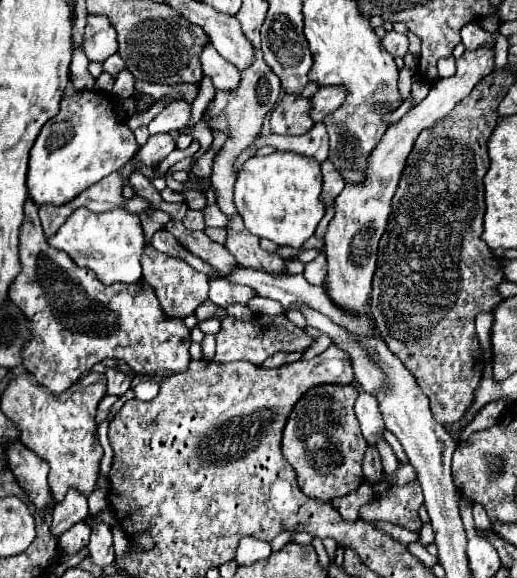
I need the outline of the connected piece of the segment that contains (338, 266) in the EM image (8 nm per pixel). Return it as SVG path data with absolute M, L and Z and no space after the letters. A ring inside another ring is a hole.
M479 48L475 52L465 52L457 60L457 72L451 78L437 80L427 98L411 108L399 122L391 124L383 138L377 142L375 150L367 158L365 176L359 184L345 184L343 192L335 198L335 216L329 222L325 234L323 252L327 256L327 294L331 300L351 312L369 312L369 292L371 278L375 272L377 244L385 232L387 218L391 214L391 198L397 190L399 178L407 166L407 156L413 150L417 134L425 128L431 128L435 122L443 120L461 98L465 98L473 86L495 70L493 66L493 48Z

